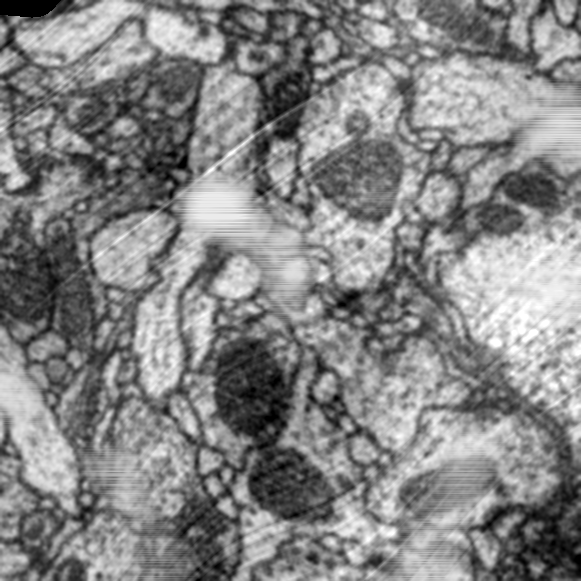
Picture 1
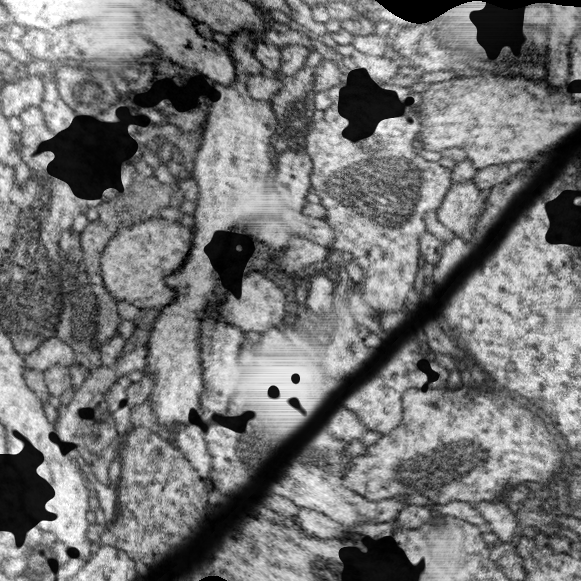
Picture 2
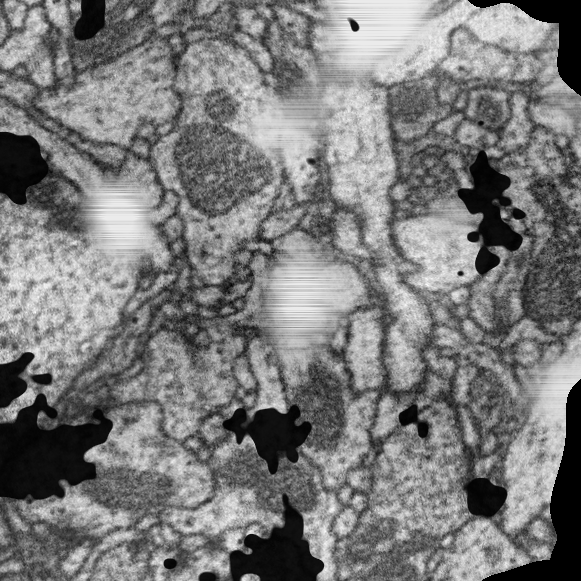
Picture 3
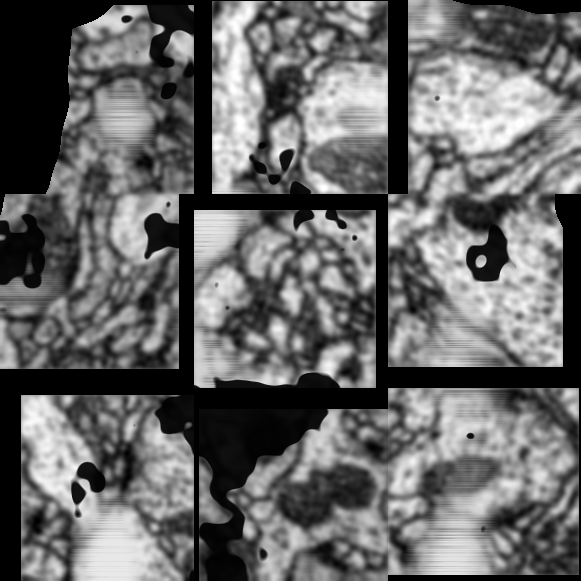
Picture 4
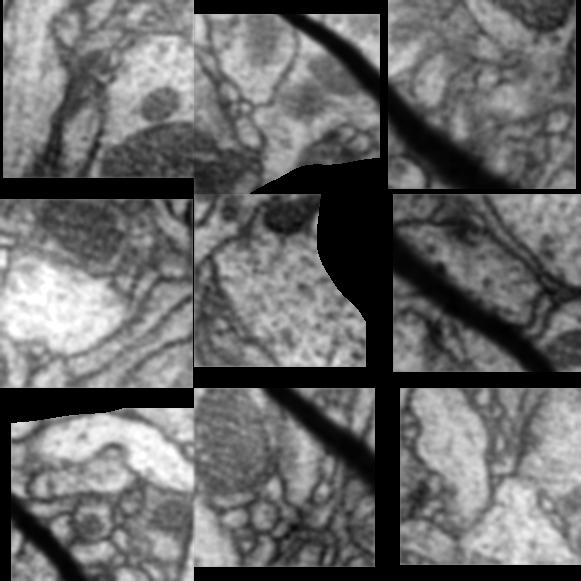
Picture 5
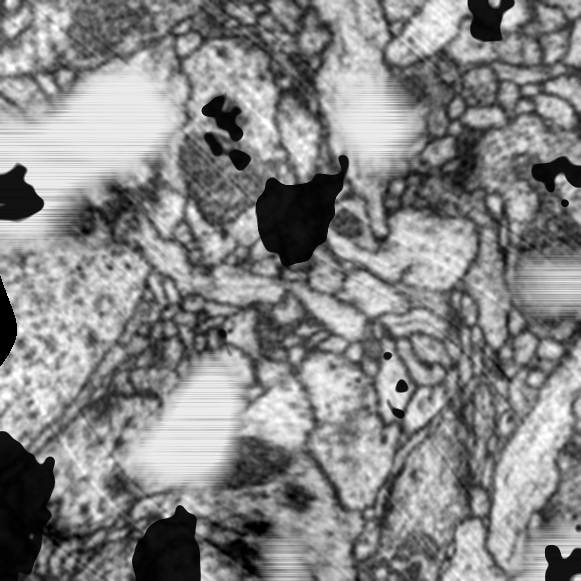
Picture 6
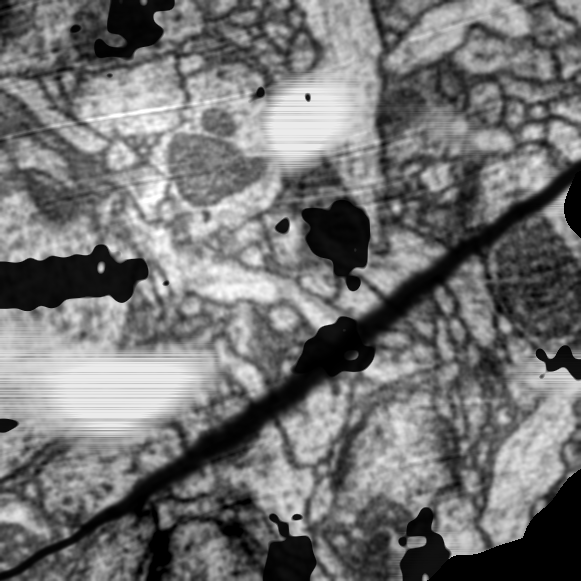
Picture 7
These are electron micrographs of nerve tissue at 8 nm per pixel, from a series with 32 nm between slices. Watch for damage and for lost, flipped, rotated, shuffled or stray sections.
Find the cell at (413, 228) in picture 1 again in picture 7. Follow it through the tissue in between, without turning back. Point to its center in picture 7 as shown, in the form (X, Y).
(168, 211)

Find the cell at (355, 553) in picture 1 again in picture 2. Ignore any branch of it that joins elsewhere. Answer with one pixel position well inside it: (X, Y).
(318, 524)

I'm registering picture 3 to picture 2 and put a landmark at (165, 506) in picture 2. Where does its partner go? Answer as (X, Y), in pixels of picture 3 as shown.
(417, 480)

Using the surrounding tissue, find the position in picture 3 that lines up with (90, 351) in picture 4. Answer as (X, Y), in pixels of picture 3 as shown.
(473, 370)

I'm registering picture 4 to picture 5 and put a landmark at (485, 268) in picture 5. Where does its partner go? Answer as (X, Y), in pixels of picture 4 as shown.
(526, 437)

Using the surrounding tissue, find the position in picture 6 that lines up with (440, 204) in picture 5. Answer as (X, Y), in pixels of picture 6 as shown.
(128, 378)

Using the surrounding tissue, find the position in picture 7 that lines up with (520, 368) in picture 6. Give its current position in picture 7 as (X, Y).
(516, 371)

